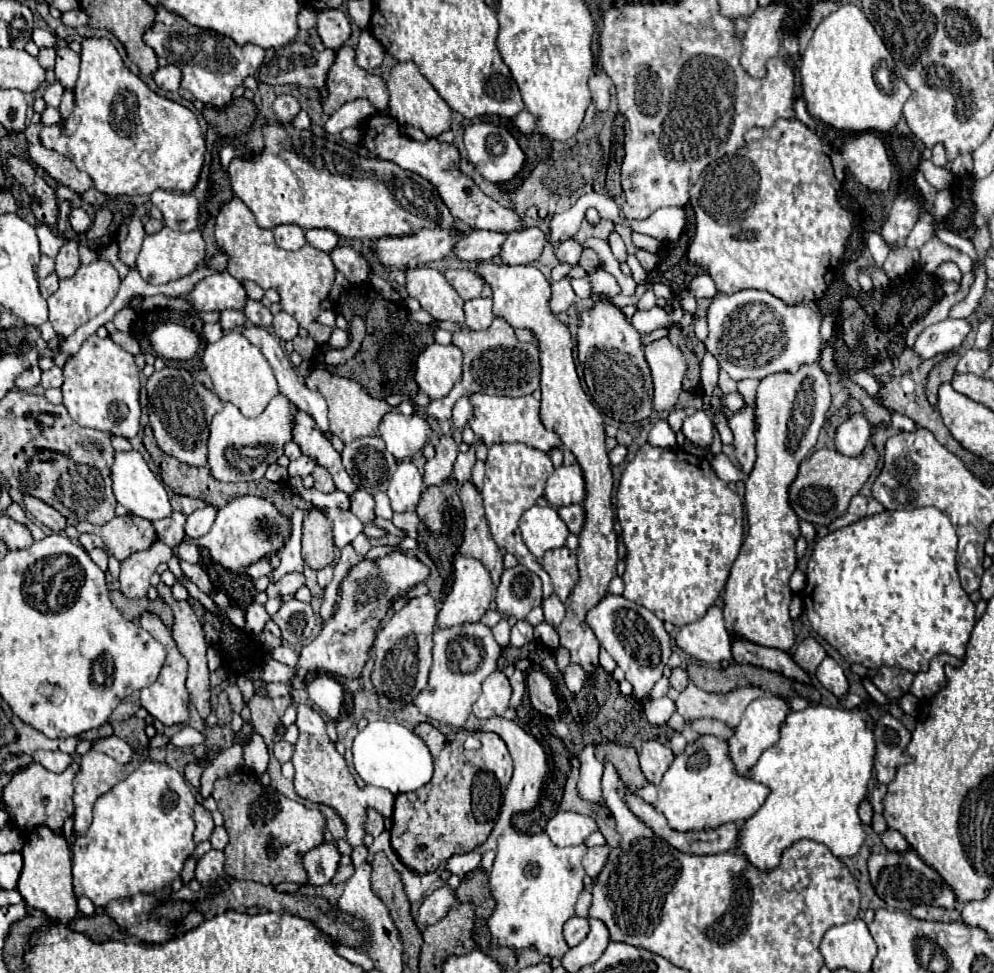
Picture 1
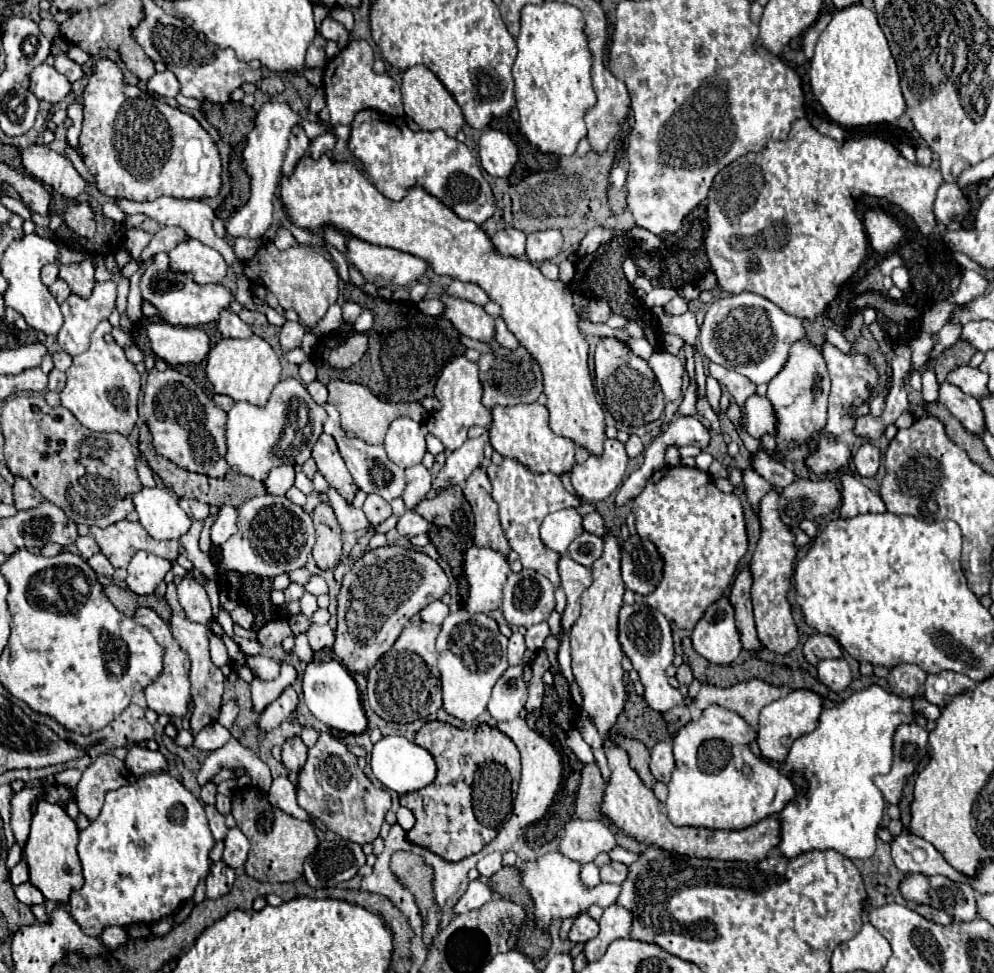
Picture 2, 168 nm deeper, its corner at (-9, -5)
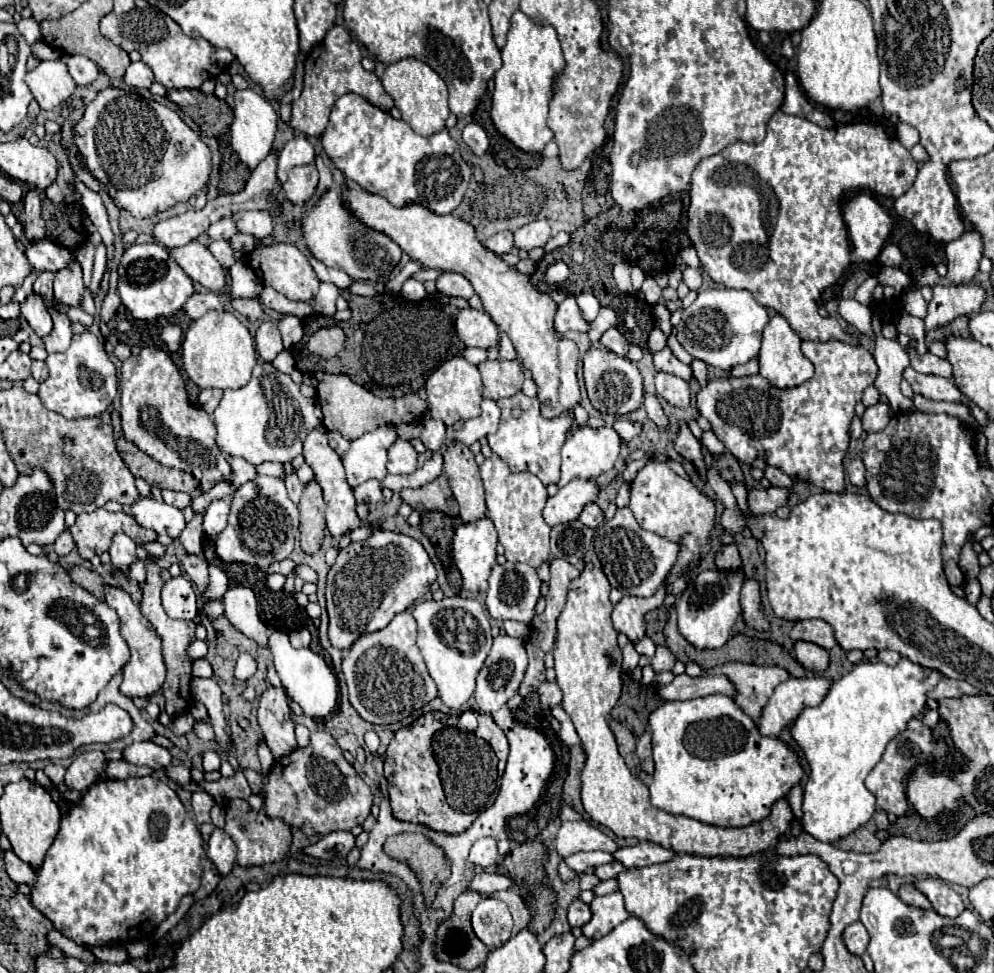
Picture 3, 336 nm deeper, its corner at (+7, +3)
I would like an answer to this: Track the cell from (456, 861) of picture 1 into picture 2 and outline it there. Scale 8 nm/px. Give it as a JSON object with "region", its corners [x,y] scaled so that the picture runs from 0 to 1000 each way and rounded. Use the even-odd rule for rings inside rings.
{"region":[[[493,876],[481,886],[481,896],[485,900],[495,900],[505,892],[505,878],[503,876]]]}

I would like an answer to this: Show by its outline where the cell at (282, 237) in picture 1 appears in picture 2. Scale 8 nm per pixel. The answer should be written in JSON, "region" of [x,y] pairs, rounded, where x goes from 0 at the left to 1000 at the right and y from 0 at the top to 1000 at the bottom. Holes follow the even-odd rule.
{"region":[[[282,232],[280,236],[278,236],[278,240],[276,240],[276,253],[278,255],[282,255],[282,257],[288,257],[288,255],[292,255],[292,253],[296,253],[298,251],[298,247],[296,247],[296,243],[292,240],[292,236],[288,236],[286,232]]]}

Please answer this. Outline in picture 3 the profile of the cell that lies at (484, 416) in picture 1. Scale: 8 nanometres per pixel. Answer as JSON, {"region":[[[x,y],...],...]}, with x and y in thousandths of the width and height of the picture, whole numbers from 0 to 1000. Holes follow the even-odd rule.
{"region":[[[521,403],[515,409],[507,409],[501,413],[505,428],[503,428],[503,440],[499,446],[491,446],[491,456],[497,467],[501,467],[515,485],[535,485],[539,487],[549,499],[555,495],[561,495],[563,491],[563,460],[569,454],[569,446],[573,442],[575,430],[573,425],[561,428],[559,432],[551,432],[543,428],[543,413],[541,409],[531,409],[525,403]],[[517,419],[523,419],[525,425],[521,430],[515,428]]]}

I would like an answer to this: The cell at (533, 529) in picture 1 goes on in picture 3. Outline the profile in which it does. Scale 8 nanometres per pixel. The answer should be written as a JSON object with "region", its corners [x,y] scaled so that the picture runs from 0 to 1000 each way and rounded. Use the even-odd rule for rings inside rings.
{"region":[[[575,493],[569,499],[561,504],[559,510],[553,510],[545,530],[551,541],[569,539],[584,530],[586,520],[592,516],[598,516],[602,512],[604,502],[598,497],[598,493]]]}

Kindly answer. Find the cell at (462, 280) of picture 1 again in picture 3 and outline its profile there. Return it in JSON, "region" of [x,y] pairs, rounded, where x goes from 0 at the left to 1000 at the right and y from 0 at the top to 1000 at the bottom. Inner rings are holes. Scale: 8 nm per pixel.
{"region":[[[445,280],[439,288],[439,296],[445,302],[463,304],[463,306],[469,306],[469,308],[477,302],[475,292],[465,282],[457,282],[457,280]]]}

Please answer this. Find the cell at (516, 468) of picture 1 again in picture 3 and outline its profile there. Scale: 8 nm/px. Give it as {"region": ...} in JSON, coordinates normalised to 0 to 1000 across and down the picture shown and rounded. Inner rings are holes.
{"region":[[[499,467],[487,473],[487,477],[483,479],[483,487],[489,502],[491,532],[497,536],[501,557],[509,565],[509,576],[527,578],[535,584],[543,584],[547,578],[553,576],[553,543],[543,530],[547,514],[551,512],[549,499],[533,485],[513,485]]]}

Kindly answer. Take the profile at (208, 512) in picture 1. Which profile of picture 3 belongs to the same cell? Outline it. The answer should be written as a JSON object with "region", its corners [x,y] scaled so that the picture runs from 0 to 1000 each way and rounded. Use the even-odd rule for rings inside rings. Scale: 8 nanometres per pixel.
{"region":[[[227,512],[227,514],[215,514],[209,520],[209,524],[205,528],[205,539],[203,539],[203,543],[205,543],[205,547],[209,551],[217,551],[217,549],[221,549],[227,543],[229,524],[231,524],[231,512]]]}

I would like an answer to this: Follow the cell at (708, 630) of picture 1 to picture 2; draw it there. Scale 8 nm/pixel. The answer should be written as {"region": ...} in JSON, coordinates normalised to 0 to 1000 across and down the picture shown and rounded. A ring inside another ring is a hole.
{"region":[[[732,613],[714,621],[696,647],[696,662],[702,672],[718,682],[736,682],[746,670],[744,652],[738,641],[738,623]]]}

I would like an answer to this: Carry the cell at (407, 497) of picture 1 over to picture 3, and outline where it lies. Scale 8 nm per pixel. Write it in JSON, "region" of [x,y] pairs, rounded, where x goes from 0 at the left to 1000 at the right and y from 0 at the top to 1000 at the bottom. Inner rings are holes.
{"region":[[[398,452],[390,462],[390,485],[392,487],[414,487],[419,483],[419,462],[408,452]]]}

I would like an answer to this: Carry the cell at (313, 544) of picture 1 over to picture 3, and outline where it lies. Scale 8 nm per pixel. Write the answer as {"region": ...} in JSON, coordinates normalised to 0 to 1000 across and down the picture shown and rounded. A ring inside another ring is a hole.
{"region":[[[316,493],[306,502],[300,522],[302,522],[302,561],[308,569],[318,569],[328,549],[326,534],[328,518],[322,499]]]}

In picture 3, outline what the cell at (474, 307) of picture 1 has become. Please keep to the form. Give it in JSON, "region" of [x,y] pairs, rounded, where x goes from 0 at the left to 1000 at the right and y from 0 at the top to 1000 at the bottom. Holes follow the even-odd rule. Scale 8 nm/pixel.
{"region":[[[503,341],[503,347],[501,347],[501,362],[503,362],[503,368],[505,370],[515,370],[519,368],[519,360],[511,347],[509,341]]]}

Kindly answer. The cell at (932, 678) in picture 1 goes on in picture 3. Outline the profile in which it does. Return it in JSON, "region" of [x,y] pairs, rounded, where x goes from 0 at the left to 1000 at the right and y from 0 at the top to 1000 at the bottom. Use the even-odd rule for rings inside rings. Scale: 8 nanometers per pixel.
{"region":[[[946,697],[940,709],[934,711],[934,717],[946,719],[946,717],[966,717],[968,713],[982,713],[984,709],[974,703],[972,699],[958,699],[958,697]]]}

